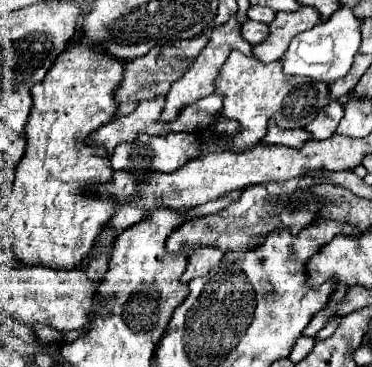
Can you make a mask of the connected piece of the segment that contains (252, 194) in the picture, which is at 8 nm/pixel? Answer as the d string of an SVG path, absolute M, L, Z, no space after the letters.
M293 178L293 180L285 180L285 182L269 182L269 184L257 184L257 186L249 186L245 188L245 192L241 194L241 198L237 202L233 202L231 206L227 206L225 210L217 212L217 214L209 214L209 216L203 216L203 218L197 218L197 220L187 220L185 224L177 226L173 230L173 234L167 238L167 246L165 250L175 254L175 252L185 252L185 254L191 254L195 252L197 248L203 248L203 246L211 246L211 248L217 248L221 252L229 252L229 250L241 250L241 252L247 252L247 250L253 250L257 248L257 244L261 244L261 240L277 230L277 228L287 228L291 234L299 234L301 228L313 224L315 216L317 216L317 204L309 200L307 204L307 210L293 210L293 208L285 208L283 204L277 204L273 200L273 196L279 196L279 194L289 194L289 192L297 192L297 190L305 190L305 188L311 188L315 184L319 184L321 180L309 180L309 178Z

